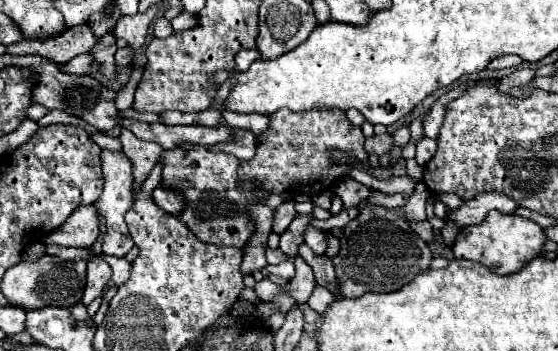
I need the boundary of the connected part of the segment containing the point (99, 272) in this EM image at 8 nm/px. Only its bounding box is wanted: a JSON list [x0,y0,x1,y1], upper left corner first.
[83,254,111,306]

